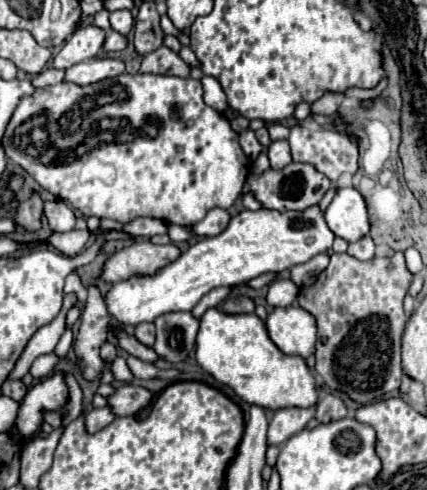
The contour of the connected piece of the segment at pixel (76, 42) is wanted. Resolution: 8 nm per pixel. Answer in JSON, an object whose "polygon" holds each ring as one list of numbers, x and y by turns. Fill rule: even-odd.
{"polygon":[[97,26,81,28,67,40,67,44,55,56,53,66,67,70,73,64,91,60,91,58,99,56,99,52,103,50,103,42,105,42,105,32,101,28,97,28]]}

